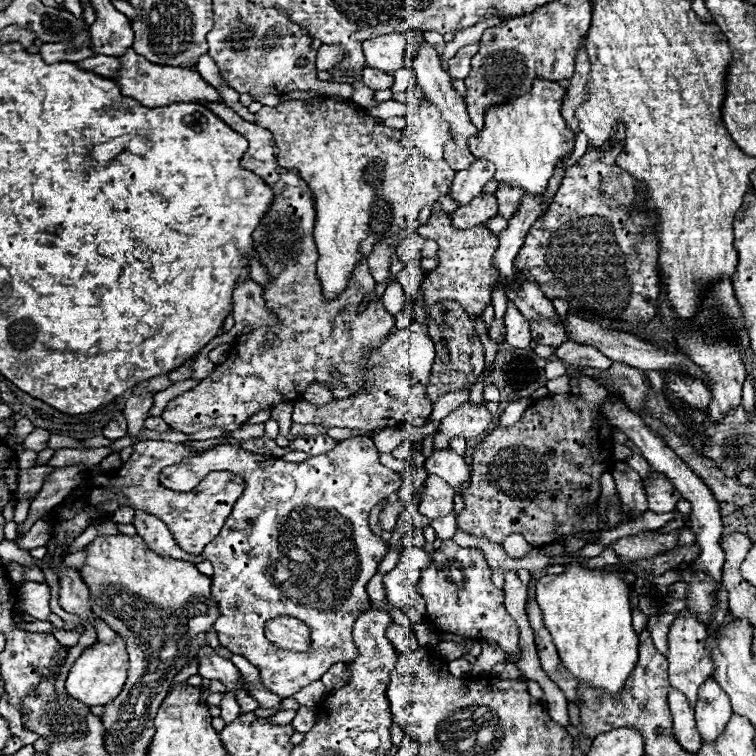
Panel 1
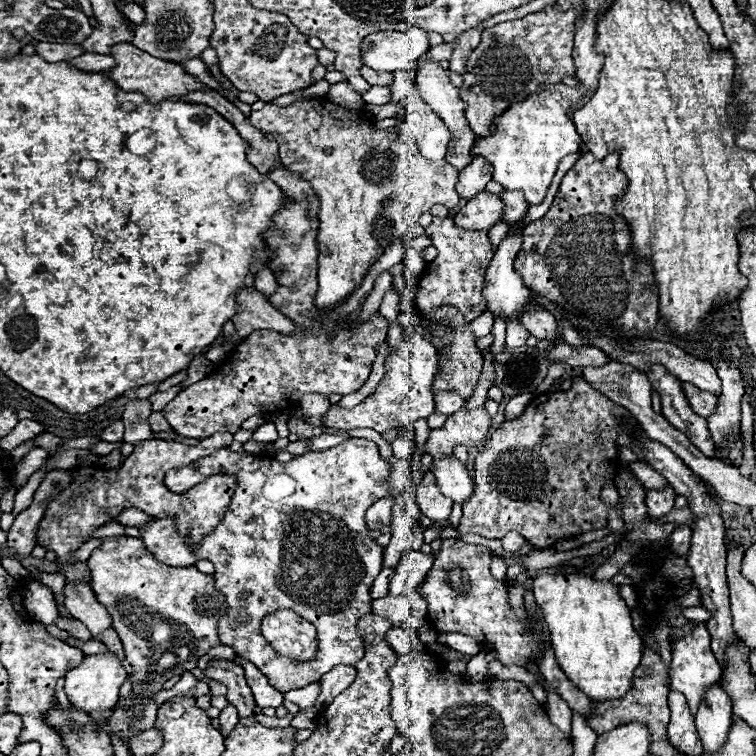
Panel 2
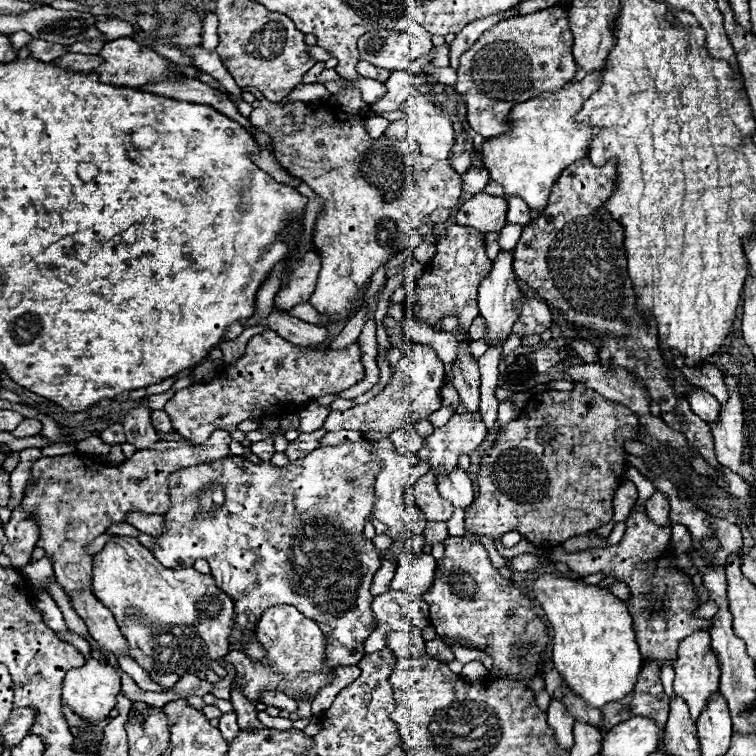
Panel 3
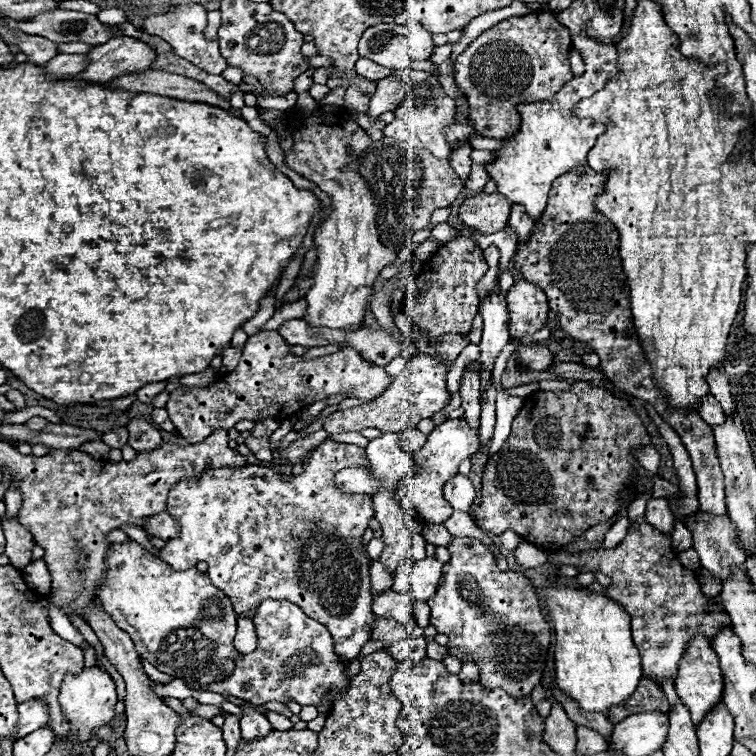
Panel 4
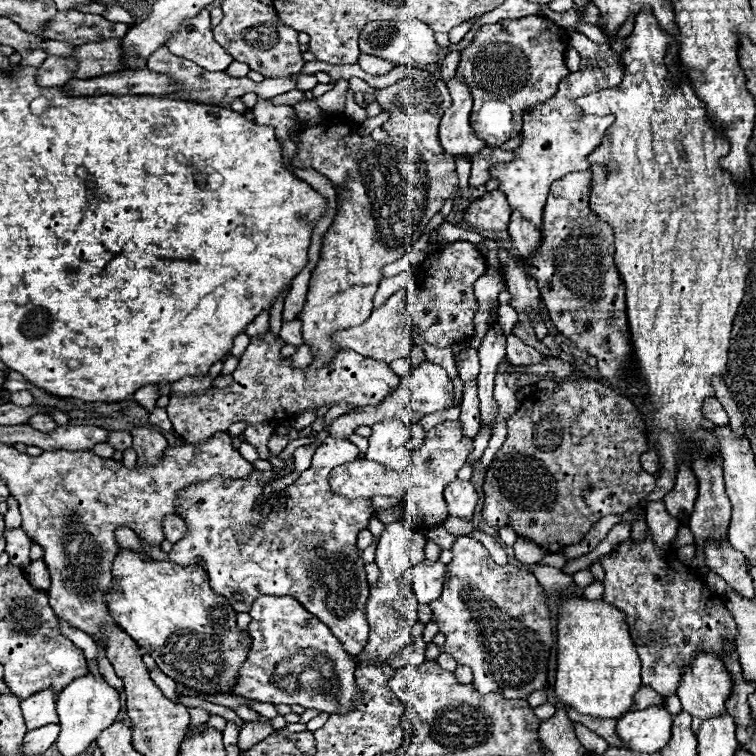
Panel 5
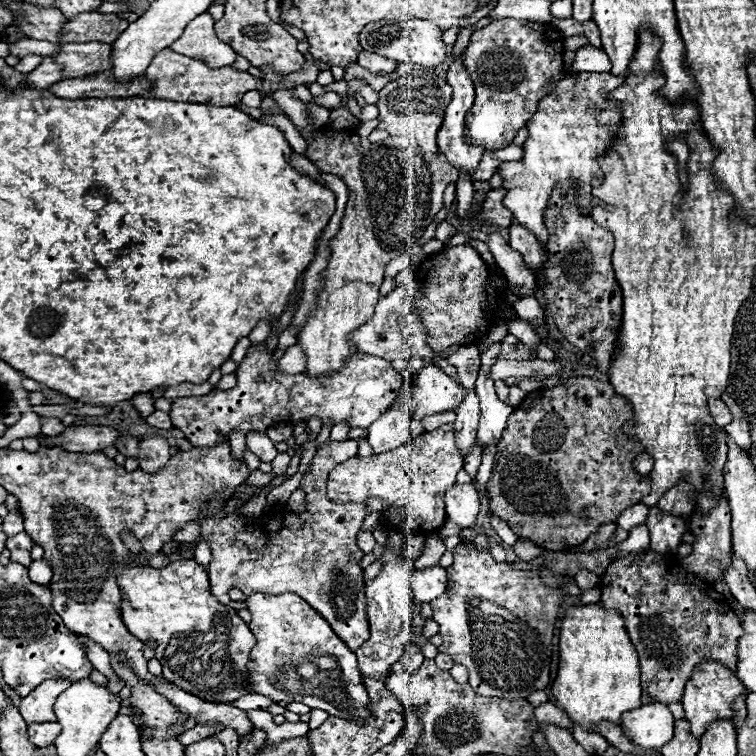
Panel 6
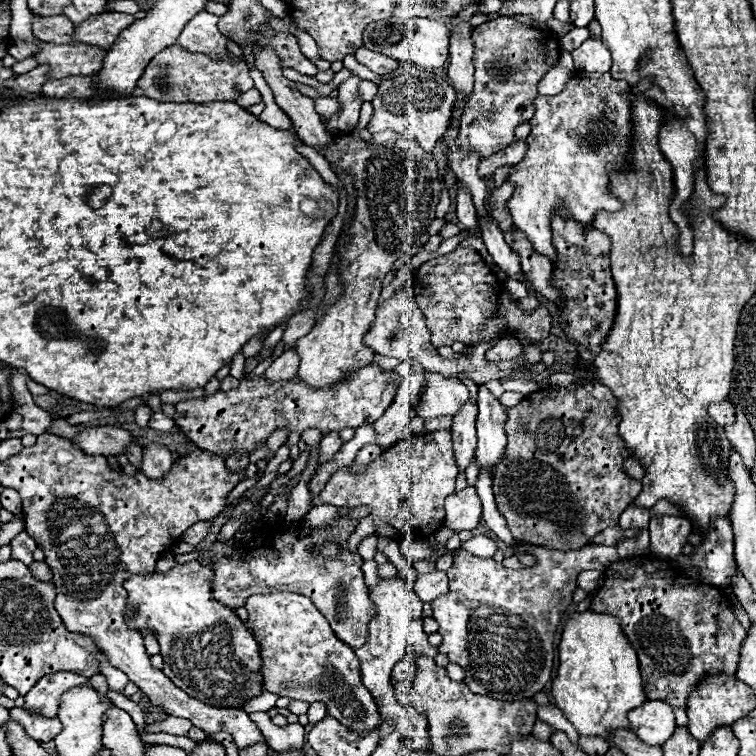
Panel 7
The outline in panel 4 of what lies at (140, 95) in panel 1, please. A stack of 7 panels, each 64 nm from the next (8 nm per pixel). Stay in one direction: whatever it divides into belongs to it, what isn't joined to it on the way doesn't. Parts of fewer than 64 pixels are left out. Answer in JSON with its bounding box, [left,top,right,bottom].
[80,36,156,82]

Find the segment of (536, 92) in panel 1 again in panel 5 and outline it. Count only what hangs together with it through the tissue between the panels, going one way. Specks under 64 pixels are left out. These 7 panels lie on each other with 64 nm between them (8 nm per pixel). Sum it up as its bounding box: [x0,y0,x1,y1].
[490,34,622,228]

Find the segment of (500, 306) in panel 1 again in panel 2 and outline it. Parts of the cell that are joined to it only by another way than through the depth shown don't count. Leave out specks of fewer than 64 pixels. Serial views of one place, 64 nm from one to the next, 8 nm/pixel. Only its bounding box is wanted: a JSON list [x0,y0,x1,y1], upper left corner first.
[490,316,506,360]

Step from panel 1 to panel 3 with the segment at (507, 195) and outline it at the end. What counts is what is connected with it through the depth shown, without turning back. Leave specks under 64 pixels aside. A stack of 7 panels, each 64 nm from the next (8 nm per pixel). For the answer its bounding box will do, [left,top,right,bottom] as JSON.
[506,198,530,228]

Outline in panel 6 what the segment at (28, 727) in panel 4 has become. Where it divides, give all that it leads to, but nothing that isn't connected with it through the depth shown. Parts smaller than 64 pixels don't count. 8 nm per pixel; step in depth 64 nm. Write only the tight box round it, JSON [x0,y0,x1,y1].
[20,678,74,722]

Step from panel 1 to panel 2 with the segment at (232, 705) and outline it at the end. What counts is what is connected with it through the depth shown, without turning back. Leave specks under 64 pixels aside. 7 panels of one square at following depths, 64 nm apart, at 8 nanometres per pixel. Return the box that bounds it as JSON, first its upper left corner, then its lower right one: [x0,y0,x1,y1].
[220,706,238,736]

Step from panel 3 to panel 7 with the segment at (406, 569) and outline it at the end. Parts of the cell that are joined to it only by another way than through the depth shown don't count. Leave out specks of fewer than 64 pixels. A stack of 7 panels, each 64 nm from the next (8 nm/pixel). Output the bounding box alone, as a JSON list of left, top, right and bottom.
[414,570,448,602]

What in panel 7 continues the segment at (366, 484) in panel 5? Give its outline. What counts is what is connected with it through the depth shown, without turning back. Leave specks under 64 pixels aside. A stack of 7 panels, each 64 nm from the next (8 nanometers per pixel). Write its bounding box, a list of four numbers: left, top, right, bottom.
[310,429,458,542]

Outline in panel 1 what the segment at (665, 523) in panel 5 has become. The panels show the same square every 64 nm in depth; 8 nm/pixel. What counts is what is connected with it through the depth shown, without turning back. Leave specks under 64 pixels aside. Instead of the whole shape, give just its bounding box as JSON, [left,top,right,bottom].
[646,474,682,514]

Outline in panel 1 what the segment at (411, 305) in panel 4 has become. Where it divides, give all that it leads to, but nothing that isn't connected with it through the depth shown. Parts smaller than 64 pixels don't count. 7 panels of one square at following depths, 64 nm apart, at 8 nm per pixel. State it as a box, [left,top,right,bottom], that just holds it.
[418,212,498,318]

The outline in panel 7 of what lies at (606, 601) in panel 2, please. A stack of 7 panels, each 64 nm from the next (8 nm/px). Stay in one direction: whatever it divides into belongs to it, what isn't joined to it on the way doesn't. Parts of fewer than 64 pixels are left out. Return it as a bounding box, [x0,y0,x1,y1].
[552,612,646,742]

